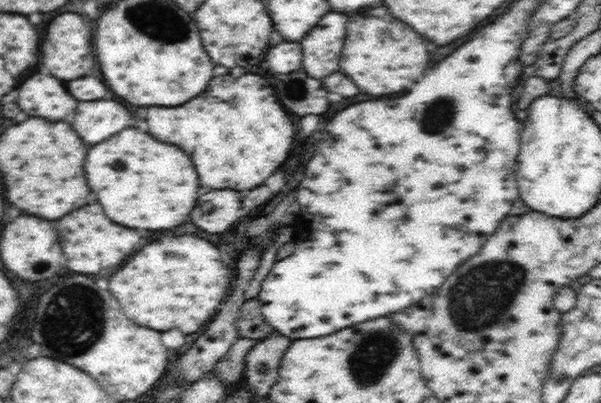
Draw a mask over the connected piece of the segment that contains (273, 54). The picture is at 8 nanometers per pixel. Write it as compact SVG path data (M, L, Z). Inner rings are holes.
M283 40L267 51L265 63L271 73L291 73L302 69L301 42Z

